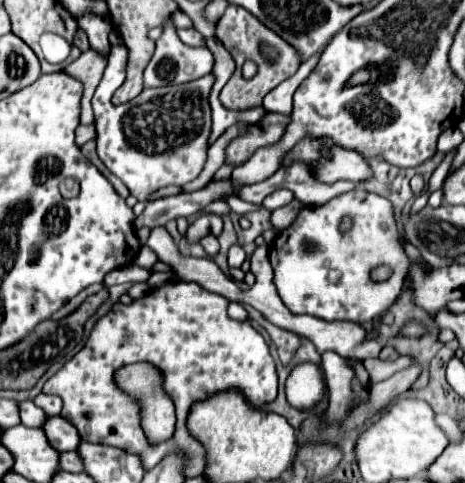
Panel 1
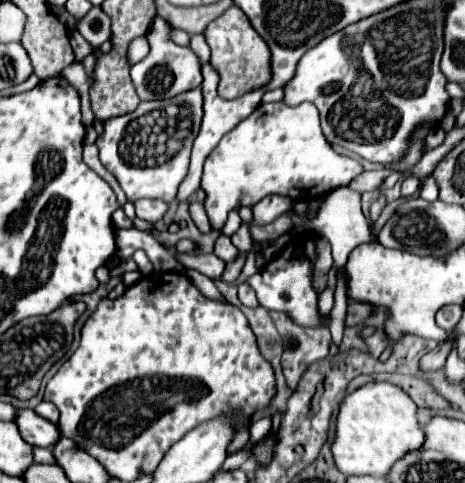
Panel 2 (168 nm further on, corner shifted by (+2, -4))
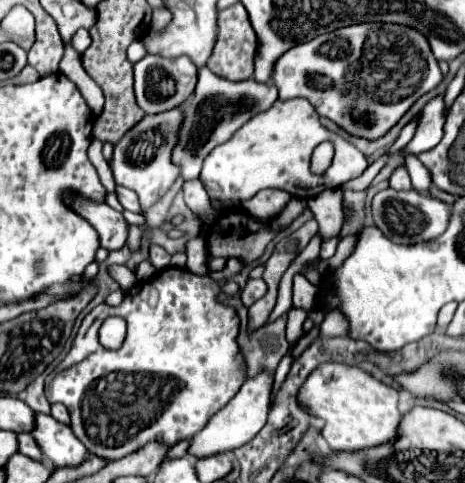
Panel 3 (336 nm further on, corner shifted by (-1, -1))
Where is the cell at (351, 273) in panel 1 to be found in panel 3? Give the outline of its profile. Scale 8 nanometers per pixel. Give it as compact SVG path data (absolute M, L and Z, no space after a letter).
M260 277L260 279L248 279L248 283L246 283L244 291L242 291L242 301L244 301L244 305L250 307L252 301L264 297L266 291L268 291L268 285L266 285L266 281L264 281L262 277Z

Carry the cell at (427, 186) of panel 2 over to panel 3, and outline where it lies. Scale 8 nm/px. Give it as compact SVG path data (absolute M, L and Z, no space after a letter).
M414 155L406 157L406 169L412 177L412 187L420 193L428 193L428 189L432 187L432 175L428 173L428 169Z

